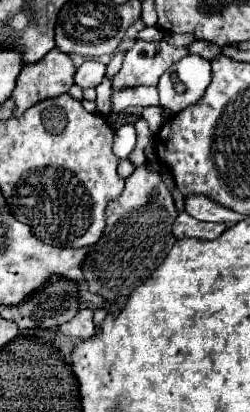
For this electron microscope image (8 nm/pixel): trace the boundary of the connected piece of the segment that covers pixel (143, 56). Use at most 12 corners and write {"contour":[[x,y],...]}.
{"contour":[[165,40],[135,42],[113,88],[157,84],[187,56]]}

